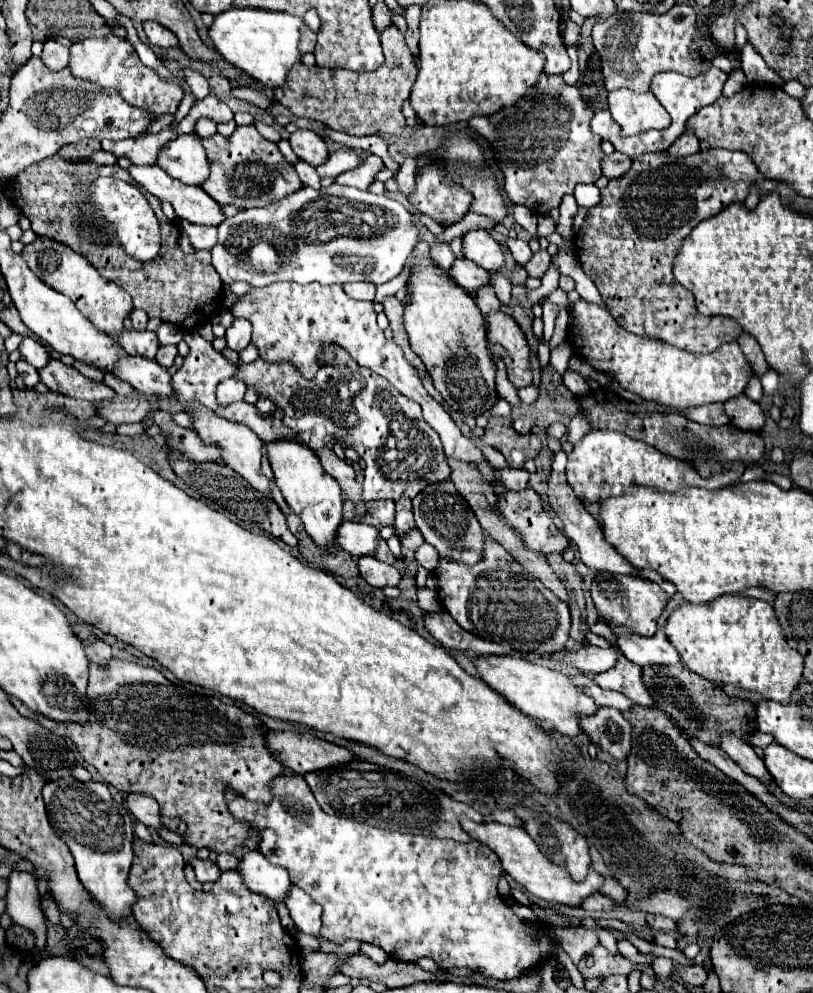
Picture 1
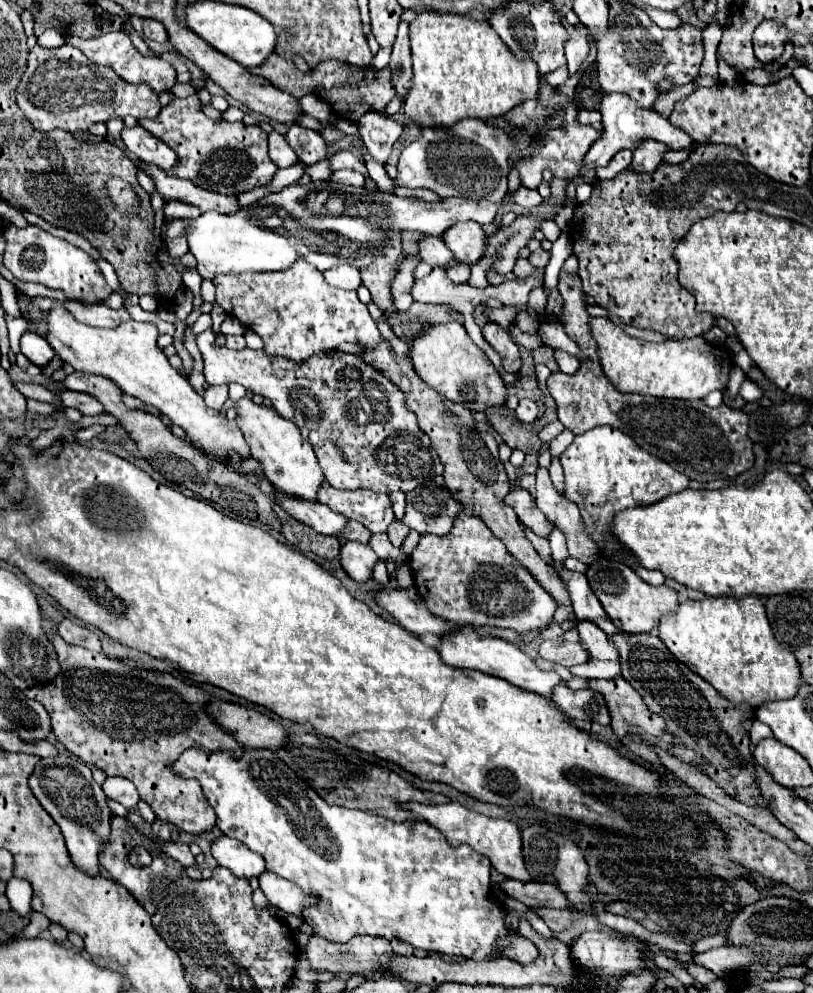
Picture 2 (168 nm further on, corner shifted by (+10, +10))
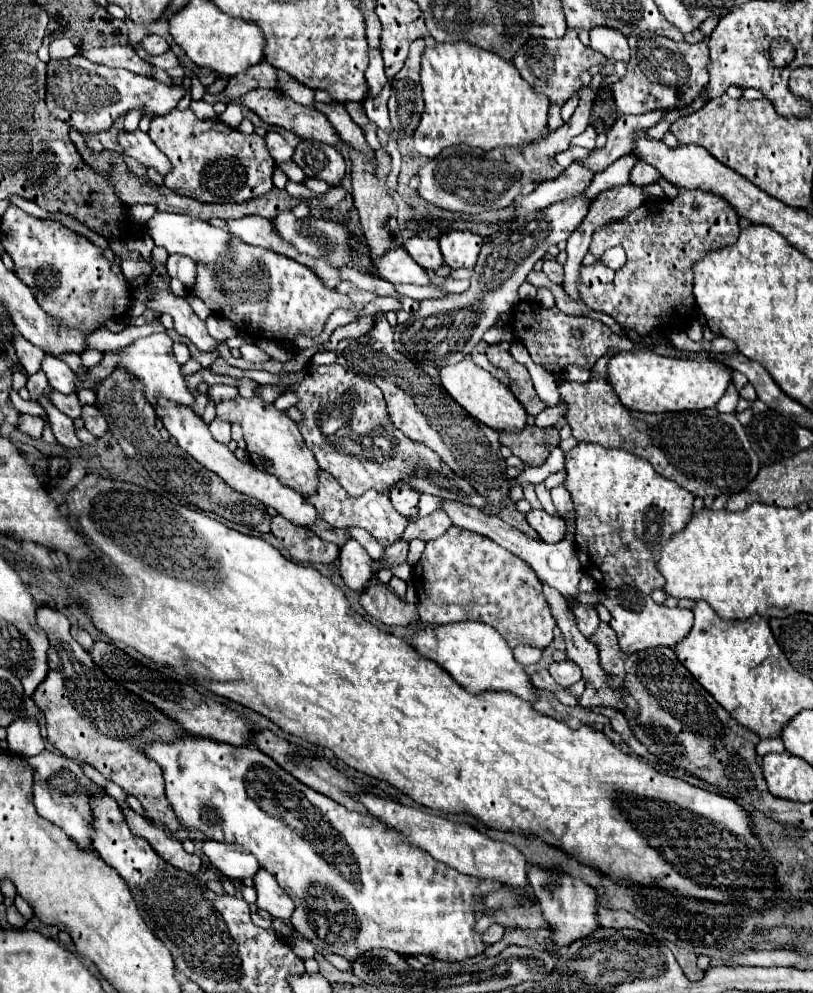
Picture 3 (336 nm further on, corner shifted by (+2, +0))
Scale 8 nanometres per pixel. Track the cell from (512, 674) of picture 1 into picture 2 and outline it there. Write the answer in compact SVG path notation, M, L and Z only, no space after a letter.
M460 632L460 636L444 636L442 646L438 648L442 660L454 668L468 668L468 670L478 670L496 678L502 678L510 684L514 684L516 688L522 690L530 690L536 692L544 698L552 698L552 690L554 686L562 684L560 676L556 672L546 672L540 670L534 660L524 654L520 648L516 648L514 644L508 644L504 640L496 640L496 638L484 638L480 640L480 636L472 636L472 632Z

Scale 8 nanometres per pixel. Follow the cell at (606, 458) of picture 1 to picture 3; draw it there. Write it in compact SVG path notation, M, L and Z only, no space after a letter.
M578 444L566 454L564 488L576 504L576 554L582 572L606 588L634 586L644 594L664 586L664 576L656 568L658 554L672 534L680 532L692 518L694 496L656 474L644 458L634 458L626 450L596 444Z

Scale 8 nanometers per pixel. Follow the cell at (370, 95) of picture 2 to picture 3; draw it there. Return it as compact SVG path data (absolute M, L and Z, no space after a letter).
M258 62L256 66L250 66L248 70L236 74L230 78L224 94L232 102L238 102L246 92L256 88L276 88L276 70L268 62Z

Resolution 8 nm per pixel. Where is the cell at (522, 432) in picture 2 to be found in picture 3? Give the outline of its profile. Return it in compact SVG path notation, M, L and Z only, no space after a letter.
M526 426L524 432L500 432L500 444L508 446L526 466L542 466L548 454L560 444L556 428Z

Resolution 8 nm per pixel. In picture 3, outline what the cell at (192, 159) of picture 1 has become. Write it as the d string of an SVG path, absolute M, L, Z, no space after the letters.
M122 130L118 134L118 144L122 148L122 152L126 156L136 158L140 164L144 164L146 168L154 166L162 176L166 176L166 172L172 168L168 158L154 146L154 142L150 140L148 134L136 130L136 132L126 132Z

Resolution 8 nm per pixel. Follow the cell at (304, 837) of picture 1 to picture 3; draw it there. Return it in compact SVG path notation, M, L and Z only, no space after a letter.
M182 734L174 740L174 742L152 742L146 744L142 748L142 752L156 760L162 768L164 774L164 782L166 782L166 796L168 802L176 814L176 818L180 820L182 826L186 826L188 830L194 832L202 832L206 834L206 838L210 840L218 840L218 842L230 842L230 844L240 844L244 846L248 852L252 852L260 864L260 868L268 870L270 874L278 876L280 886L286 890L286 894L292 898L292 902L296 904L294 914L292 914L292 928L298 936L310 940L318 950L322 952L330 952L330 954L338 954L344 956L348 960L356 960L360 958L364 952L374 950L374 948L386 948L398 954L426 954L432 956L436 960L448 960L448 962L460 962L466 958L472 958L476 954L482 954L486 950L484 942L482 942L482 934L478 934L478 940L474 940L474 892L478 886L478 878L472 876L464 876L456 870L452 870L450 866L444 866L442 862L436 862L432 856L428 856L428 852L424 850L416 850L414 846L408 846L398 834L396 830L388 830L382 822L378 822L372 816L362 816L358 812L348 812L342 804L334 802L332 798L310 790L306 784L298 782L292 774L288 774L286 770L282 770L280 766L276 766L276 762L272 762L272 758L268 758L264 752L260 752L256 746L232 746L232 744L224 744L224 742L216 742L210 738L200 738L200 736L184 736Z

